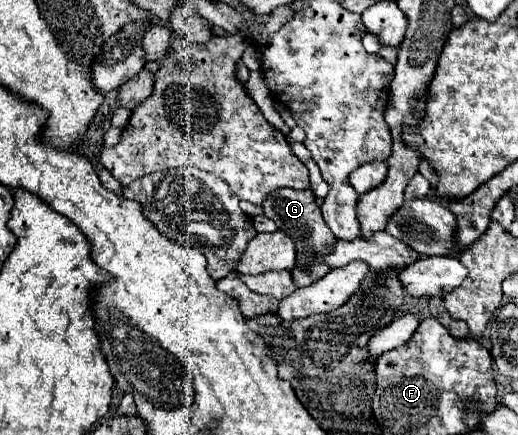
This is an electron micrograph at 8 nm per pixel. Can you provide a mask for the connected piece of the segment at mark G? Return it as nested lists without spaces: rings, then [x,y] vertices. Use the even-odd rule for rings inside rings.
[[[275,189],[273,193],[269,193],[269,197],[263,201],[261,207],[263,207],[263,213],[269,219],[273,219],[281,231],[285,231],[289,237],[299,241],[297,263],[291,271],[293,283],[297,287],[307,287],[331,271],[331,267],[325,263],[323,257],[333,251],[335,237],[321,217],[321,209],[315,203],[313,189]]]

